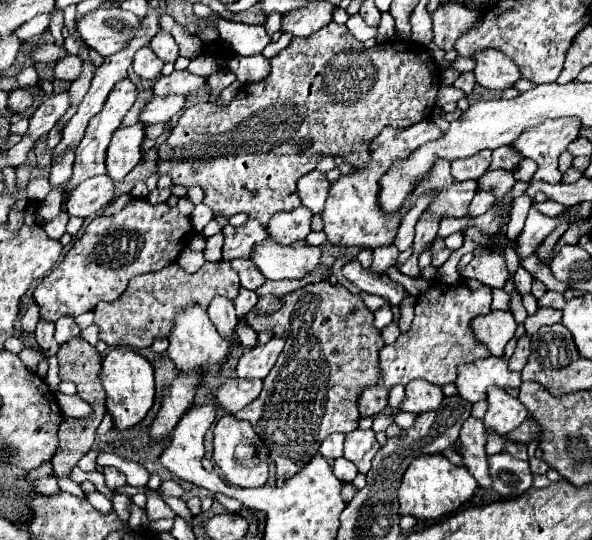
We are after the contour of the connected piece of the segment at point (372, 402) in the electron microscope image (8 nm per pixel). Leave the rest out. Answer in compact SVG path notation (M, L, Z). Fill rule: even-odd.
M434 282L434 286L430 286L428 292L420 294L414 308L414 322L410 330L404 332L394 344L386 344L380 350L382 378L380 384L360 394L360 414L380 414L388 406L390 388L396 384L406 386L410 380L422 378L436 386L444 386L456 380L460 364L490 356L490 352L484 346L480 346L480 342L476 342L470 332L470 320L478 314L488 314L490 302L492 294L488 286L480 288L478 292L470 292L462 282L452 286L440 286L438 282Z

